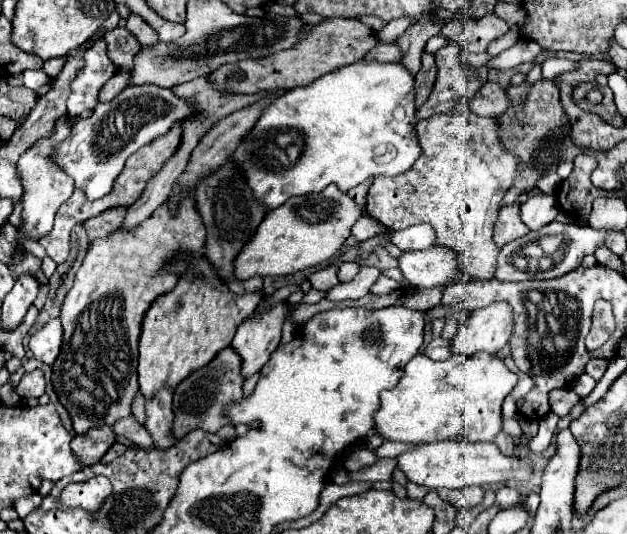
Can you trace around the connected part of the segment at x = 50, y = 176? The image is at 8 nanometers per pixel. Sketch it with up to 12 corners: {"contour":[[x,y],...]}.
{"contour":[[63,114],[51,136],[19,158],[23,186],[17,242],[39,242],[73,182],[53,162],[75,122]]}

